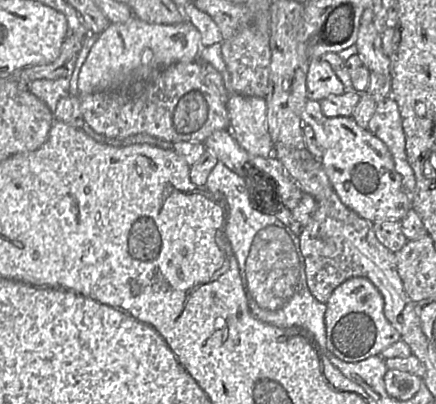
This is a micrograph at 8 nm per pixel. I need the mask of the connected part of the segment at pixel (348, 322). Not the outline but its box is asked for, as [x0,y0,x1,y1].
[326,277,401,362]

